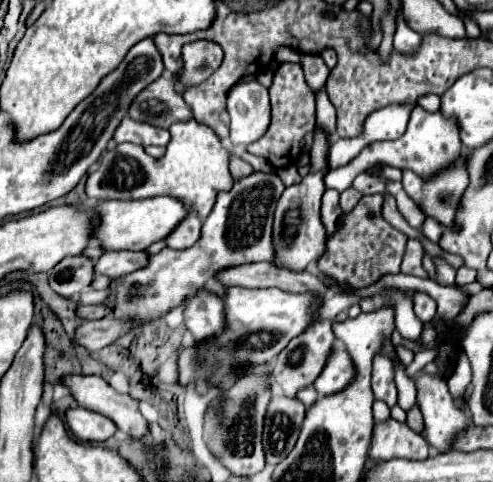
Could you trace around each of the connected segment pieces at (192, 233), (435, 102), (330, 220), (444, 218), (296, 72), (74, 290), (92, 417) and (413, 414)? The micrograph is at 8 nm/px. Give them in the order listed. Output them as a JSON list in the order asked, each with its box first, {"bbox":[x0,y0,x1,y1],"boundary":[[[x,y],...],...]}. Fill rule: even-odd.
[{"bbox":[166,214,202,250],"boundary":[[[192,214],[192,216],[186,216],[186,218],[178,224],[176,232],[172,232],[172,236],[168,236],[166,246],[176,248],[176,250],[190,248],[190,246],[198,240],[198,236],[200,236],[200,226],[202,226],[202,222],[200,222],[194,214]]]},{"bbox":[418,94,440,112],"boundary":[[[434,94],[422,96],[422,98],[418,100],[418,104],[420,104],[424,110],[428,110],[428,112],[438,112],[438,110],[440,110],[440,98],[434,96]]]},{"bbox":[322,190,342,236],"boundary":[[[326,190],[324,196],[322,196],[322,222],[326,226],[328,236],[338,230],[338,224],[340,224],[340,218],[342,218],[338,198],[340,198],[340,192],[336,192],[336,190]]]},{"bbox":[404,156,468,226],"boundary":[[[464,156],[458,158],[460,164],[450,168],[448,172],[442,172],[440,176],[432,178],[430,182],[424,182],[414,172],[404,170],[404,190],[406,194],[424,208],[422,212],[428,212],[428,216],[436,218],[442,226],[452,224],[454,214],[460,204],[460,196],[464,188],[468,186],[468,172],[464,166]]]},{"bbox":[248,62,316,168],"boundary":[[[284,62],[278,66],[278,70],[274,72],[274,78],[272,78],[272,86],[270,86],[270,102],[272,102],[270,128],[258,142],[248,146],[248,151],[266,158],[272,164],[272,168],[284,168],[284,166],[290,166],[298,160],[300,142],[306,136],[306,132],[314,130],[314,124],[316,124],[314,96],[312,96],[310,88],[306,86],[300,64]]]},{"bbox":[48,256,94,298],"boundary":[[[68,256],[60,260],[56,268],[48,272],[52,290],[64,298],[72,298],[74,294],[80,294],[82,288],[90,286],[94,278],[92,266],[94,262],[88,260],[86,256]]]},{"bbox":[66,406,116,442],"boundary":[[[72,406],[66,410],[66,420],[72,434],[84,442],[104,442],[116,430],[114,422],[108,420],[106,416],[86,408],[78,408],[78,406]]]},{"bbox":[406,404,424,434],"boundary":[[[414,404],[412,410],[406,412],[406,424],[408,424],[414,432],[418,432],[418,434],[424,432],[424,420],[422,420],[422,416],[420,416],[420,408],[418,408],[418,404]]]}]

